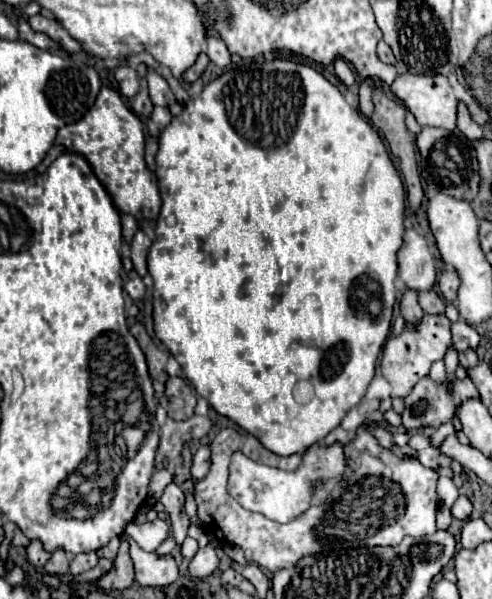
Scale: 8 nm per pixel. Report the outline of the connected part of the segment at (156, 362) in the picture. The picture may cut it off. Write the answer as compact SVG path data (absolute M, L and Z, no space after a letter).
M134 323L130 327L130 333L136 337L140 349L144 351L146 355L146 361L148 361L148 371L150 371L150 377L164 383L168 379L166 375L166 361L168 361L168 351L160 351L154 341L150 339L150 335L146 333L144 325L142 323Z

